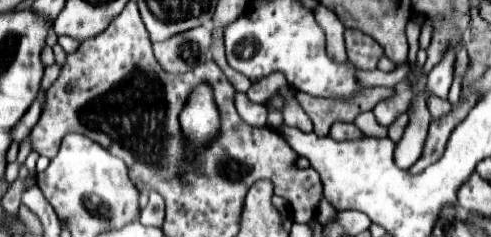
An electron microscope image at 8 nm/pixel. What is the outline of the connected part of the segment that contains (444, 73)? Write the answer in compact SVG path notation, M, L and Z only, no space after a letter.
M449 49L441 63L437 63L431 71L429 71L429 91L435 93L441 99L447 99L451 81L453 81L453 61L455 61L455 49Z

